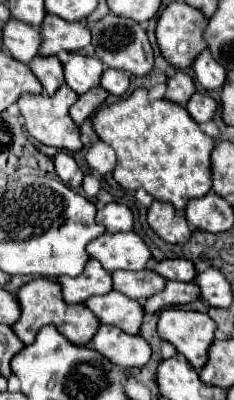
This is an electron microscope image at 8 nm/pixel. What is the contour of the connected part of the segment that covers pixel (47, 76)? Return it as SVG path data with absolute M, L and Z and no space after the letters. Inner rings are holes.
M35 57L29 67L33 69L35 77L41 81L43 89L53 95L61 83L65 83L63 79L63 63L57 57Z

